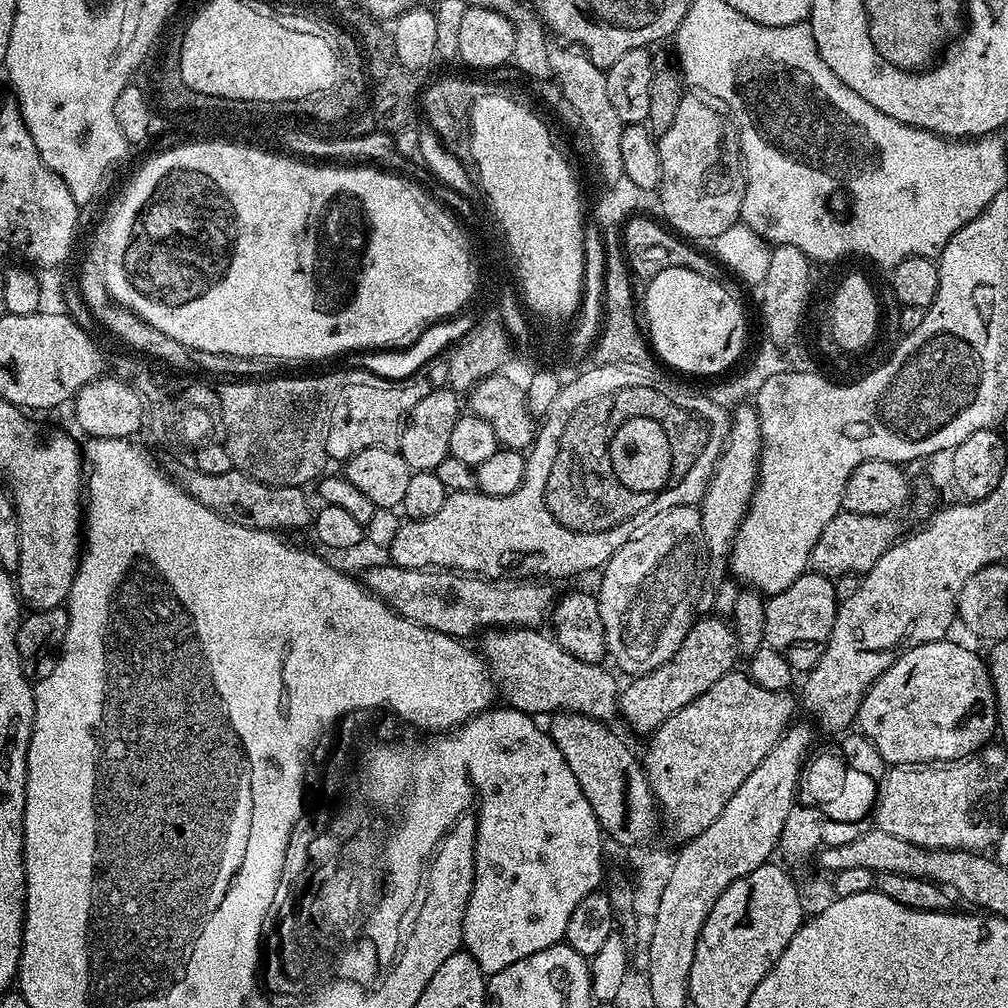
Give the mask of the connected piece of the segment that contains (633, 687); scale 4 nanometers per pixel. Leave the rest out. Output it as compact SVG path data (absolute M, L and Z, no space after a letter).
M704 614L693 623L692 629L686 634L682 646L662 666L650 670L641 676L633 676L618 692L618 712L636 732L651 734L660 727L666 718L670 718L682 706L694 702L718 678L737 667L738 653L736 635L727 619L715 614Z

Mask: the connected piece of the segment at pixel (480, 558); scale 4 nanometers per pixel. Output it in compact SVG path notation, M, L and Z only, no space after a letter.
M596 364L585 370L581 376L561 387L558 398L554 398L554 406L542 417L536 438L526 452L526 474L522 478L522 486L514 490L514 494L505 496L482 496L473 490L470 492L449 492L446 502L442 502L442 510L438 514L430 514L430 518L421 520L405 519L401 523L398 534L390 549L391 563L403 568L443 568L455 570L457 573L475 574L485 578L504 578L509 574L519 574L524 578L552 578L548 576L572 576L575 572L588 572L591 568L603 569L611 556L620 547L648 527L657 516L666 510L677 508L683 504L699 505L708 488L708 480L716 470L716 463L724 445L728 442L730 412L716 400L708 396L699 396L696 392L687 392L676 384L667 384L664 380L655 380L652 376L643 376L643 371L623 364Z

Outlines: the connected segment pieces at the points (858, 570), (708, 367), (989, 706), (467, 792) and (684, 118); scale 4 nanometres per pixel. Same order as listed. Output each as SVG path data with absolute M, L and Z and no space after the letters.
M840 511L822 530L810 557L811 571L821 572L829 578L839 578L869 572L886 554L888 547L896 543L895 519L892 516L871 516Z
M671 268L670 270L662 270L662 274L658 274L652 280L647 281L645 292L642 292L642 316L646 321L646 332L650 337L650 347L657 357L660 356L672 368L677 368L680 372L689 372L692 376L716 376L719 372L724 372L736 359L740 356L740 351L744 348L744 335L748 332L748 324L744 321L744 308L720 285L719 279L703 276L702 274L694 274L694 270L682 270L681 268Z
M952 638L926 642L922 646L914 646L906 650L896 659L885 671L883 676L879 676L876 681L864 692L864 697L860 703L860 708L856 712L855 723L860 724L859 735L865 736L882 754L885 765L895 766L898 764L934 764L937 762L947 762L950 760L966 760L969 756L979 753L985 744L989 743L998 732L998 713L996 711L996 691L992 685L992 674L989 665L983 655L971 652L964 644L955 644Z
M493 706L487 712L477 712L463 724L439 734L428 734L423 738L424 744L413 743L406 750L394 753L384 764L382 778L386 782L389 794L402 794L403 800L409 802L448 801L458 803L465 796L475 801L478 807L476 814L476 849L474 850L474 886L470 890L470 902L466 902L466 914L462 922L463 951L469 952L484 971L485 977L491 978L506 966L514 966L514 962L522 962L522 958L530 958L530 954L538 954L538 950L546 950L550 946L561 943L566 934L566 922L570 922L570 914L574 914L574 906L582 902L591 892L601 887L606 876L604 868L604 844L602 829L590 802L586 802L586 794L582 794L582 786L578 786L578 778L566 766L566 758L562 758L562 750L554 743L551 735L535 724L533 717L527 712L507 706Z
M685 94L682 102L678 102L670 130L659 133L658 145L661 166L658 195L663 219L671 231L692 242L712 242L738 223L744 197L742 161L730 139L725 117L707 99Z

